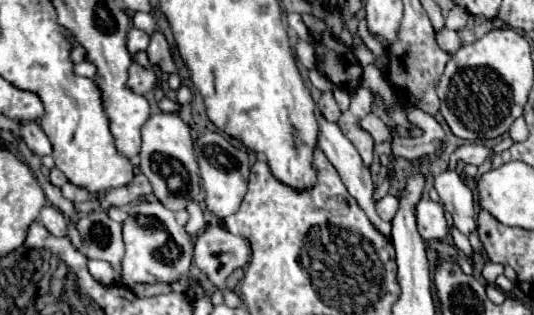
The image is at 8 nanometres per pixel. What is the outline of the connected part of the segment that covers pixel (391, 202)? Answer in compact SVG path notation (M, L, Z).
M385 196L385 198L381 198L381 200L377 202L377 214L381 216L381 220L391 222L391 218L393 218L395 212L397 212L397 206L399 206L399 202L397 202L395 196Z

